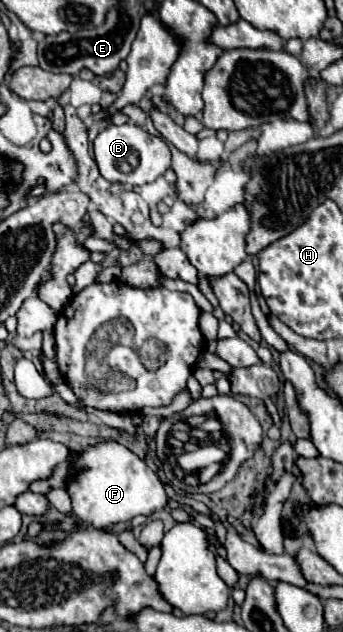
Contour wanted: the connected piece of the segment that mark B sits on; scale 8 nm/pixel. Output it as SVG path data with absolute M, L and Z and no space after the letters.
M109 124L95 138L93 152L95 152L95 162L99 166L99 172L105 180L123 182L131 186L143 186L147 182L155 182L171 166L171 154L167 144L161 138L151 136L149 132L133 124L123 124L123 126Z

